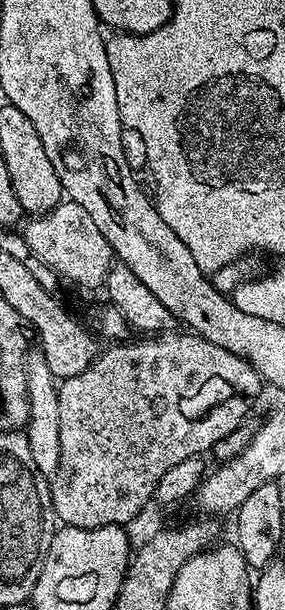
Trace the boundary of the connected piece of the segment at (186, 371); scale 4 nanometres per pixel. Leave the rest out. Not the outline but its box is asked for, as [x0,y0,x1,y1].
[50,332,262,528]

